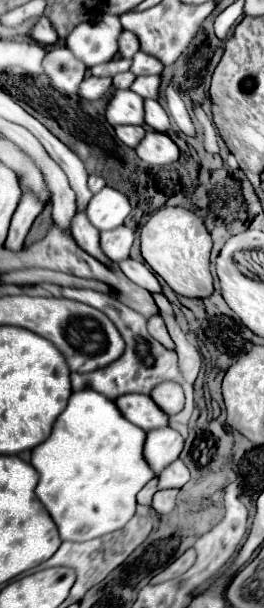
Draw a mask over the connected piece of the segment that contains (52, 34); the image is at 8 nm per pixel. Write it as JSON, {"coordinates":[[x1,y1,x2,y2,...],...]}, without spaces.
{"coordinates":[[42,17,42,19,36,23,36,27,32,29,32,39,36,39,38,43,42,43,42,45,46,45,46,47,56,43,56,31,54,31,52,23,50,23,46,17]]}

